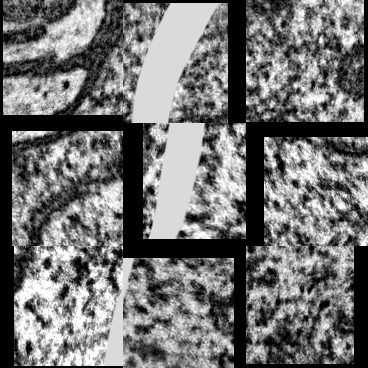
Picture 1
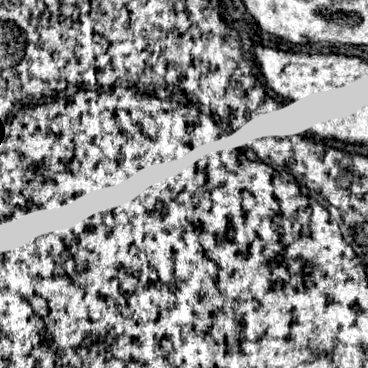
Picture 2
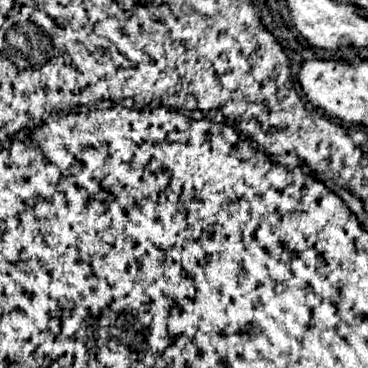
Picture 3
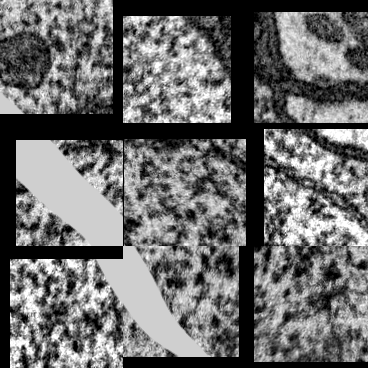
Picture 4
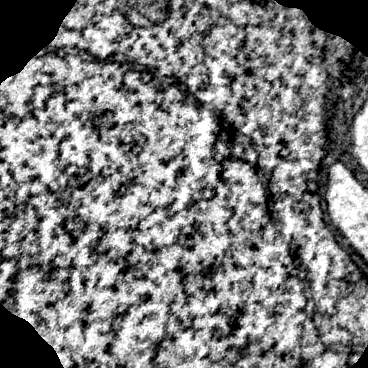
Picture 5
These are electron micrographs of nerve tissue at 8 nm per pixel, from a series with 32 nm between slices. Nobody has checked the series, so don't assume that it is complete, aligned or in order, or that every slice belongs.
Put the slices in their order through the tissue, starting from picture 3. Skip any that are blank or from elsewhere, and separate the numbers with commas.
3, 1, 2, 5, 4

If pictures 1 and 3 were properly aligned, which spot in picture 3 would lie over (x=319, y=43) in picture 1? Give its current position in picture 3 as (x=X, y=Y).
(x=77, y=26)

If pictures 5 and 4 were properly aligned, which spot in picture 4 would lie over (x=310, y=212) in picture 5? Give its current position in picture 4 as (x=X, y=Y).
(x=309, y=150)

